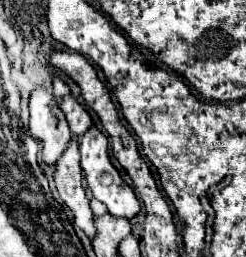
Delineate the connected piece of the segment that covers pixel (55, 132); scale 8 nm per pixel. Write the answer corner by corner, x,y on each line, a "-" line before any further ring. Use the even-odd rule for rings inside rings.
35,88
31,92
29,112
29,132
43,144
43,160
55,166
71,142
69,124
57,102
53,102
53,94
45,88

